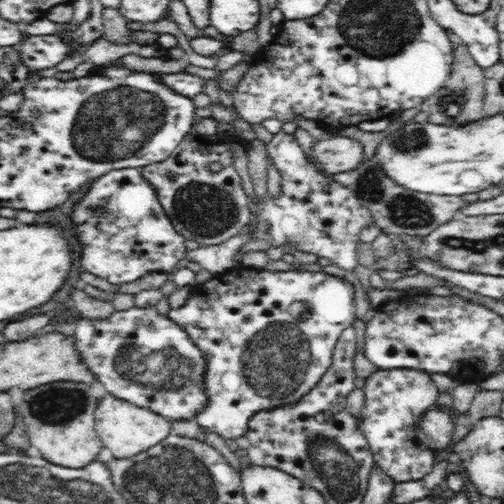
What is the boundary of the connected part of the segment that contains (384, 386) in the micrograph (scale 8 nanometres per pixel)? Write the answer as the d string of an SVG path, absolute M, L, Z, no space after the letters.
M378 369L366 378L362 388L366 399L364 410L357 417L358 428L367 438L375 464L394 482L422 480L436 464L436 452L416 442L414 425L426 410L437 404L439 391L430 374L422 370Z

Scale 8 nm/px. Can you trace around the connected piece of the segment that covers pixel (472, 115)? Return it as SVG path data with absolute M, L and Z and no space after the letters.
M452 30L447 35L453 42L452 66L445 85L425 98L417 108L416 116L412 122L417 124L438 124L450 127L462 127L467 123L476 122L486 118L484 110L485 74L484 69L472 58L468 47L463 44Z

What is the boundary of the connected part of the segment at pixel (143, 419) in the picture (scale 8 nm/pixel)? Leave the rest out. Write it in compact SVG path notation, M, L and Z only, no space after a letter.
M112 394L99 400L95 410L95 431L103 446L116 458L128 458L155 447L171 433L171 421L148 408L115 398Z

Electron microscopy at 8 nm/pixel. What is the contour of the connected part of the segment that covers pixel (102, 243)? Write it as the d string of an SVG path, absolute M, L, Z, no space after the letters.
M140 168L114 170L100 176L100 179L95 179L91 184L86 196L74 205L70 218L74 239L78 240L82 247L80 264L85 270L113 285L134 282L149 272L167 273L176 270L176 266L185 258L187 252L184 236L174 229L172 221L160 204L156 190L150 182L142 178Z

